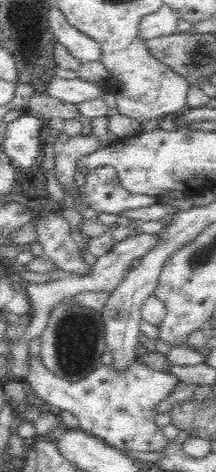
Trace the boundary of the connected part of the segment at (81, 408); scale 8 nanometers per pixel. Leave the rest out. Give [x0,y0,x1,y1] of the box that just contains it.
[20,355,180,453]

